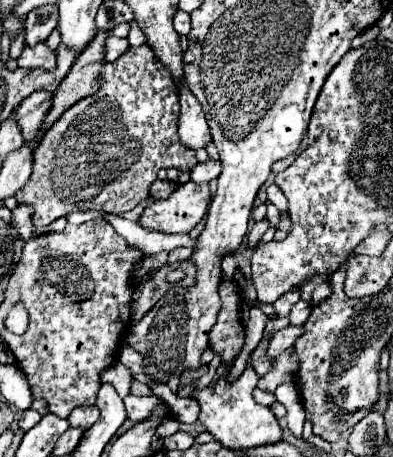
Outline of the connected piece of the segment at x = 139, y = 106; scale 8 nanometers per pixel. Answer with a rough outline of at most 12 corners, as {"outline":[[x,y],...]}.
{"outline":[[146,44],[102,66],[16,200],[44,228],[120,216],[192,170],[172,74]]}

